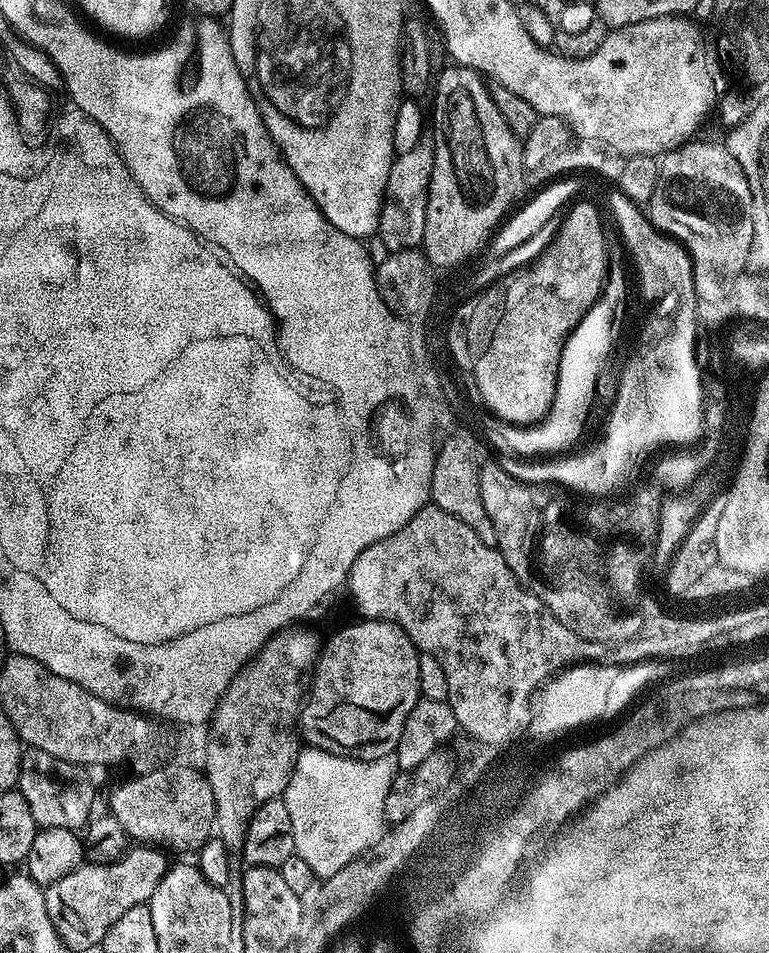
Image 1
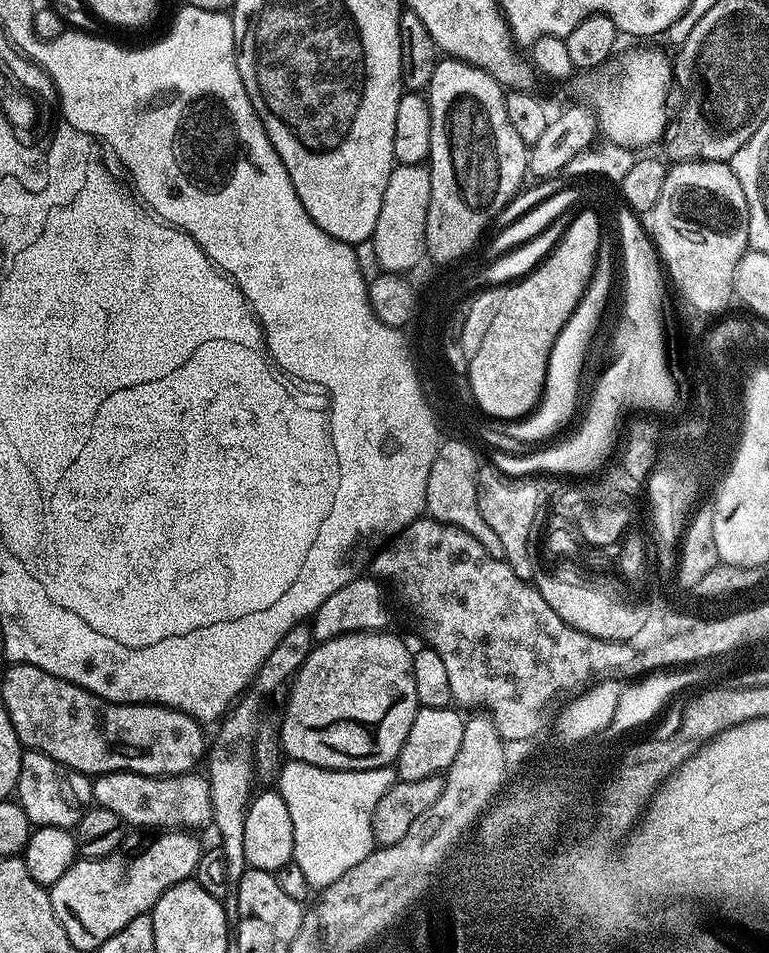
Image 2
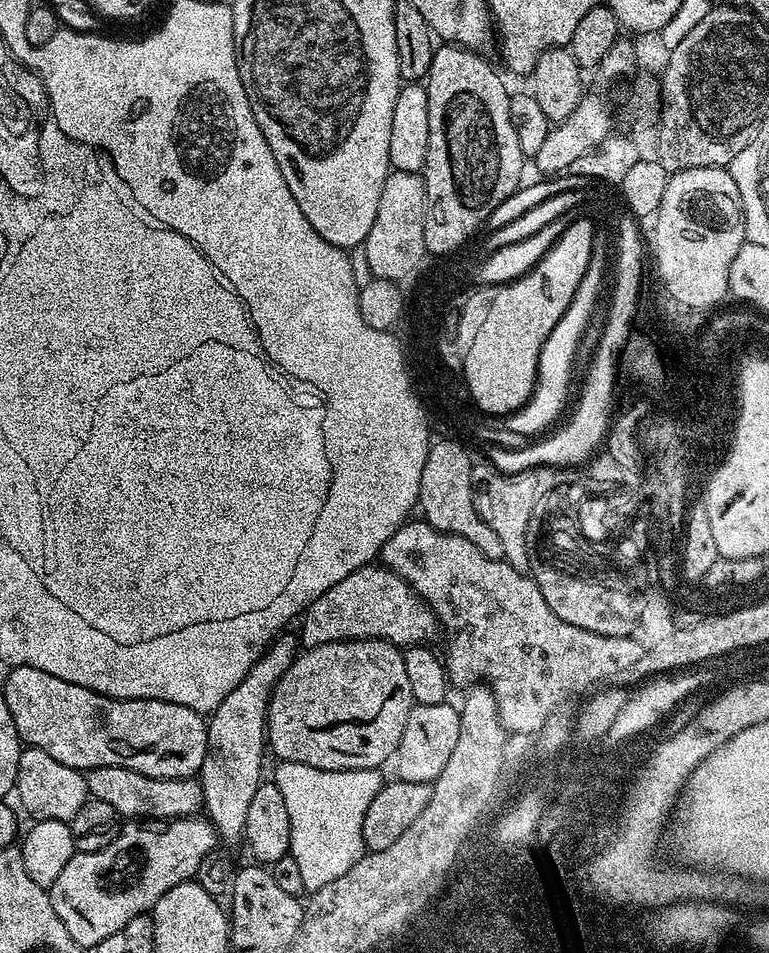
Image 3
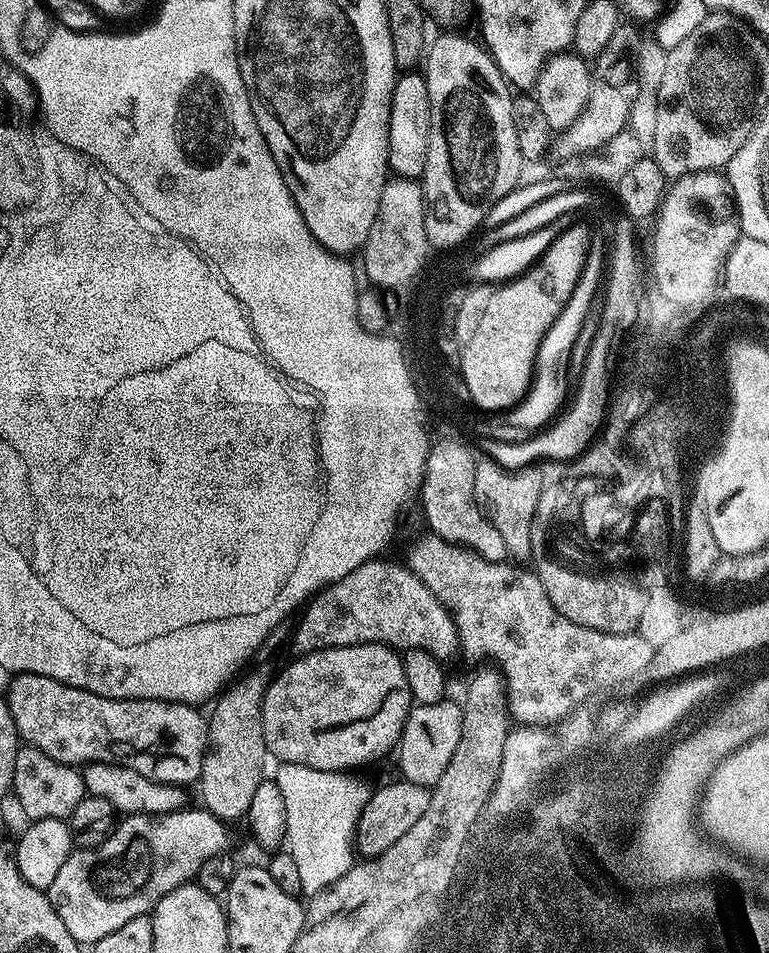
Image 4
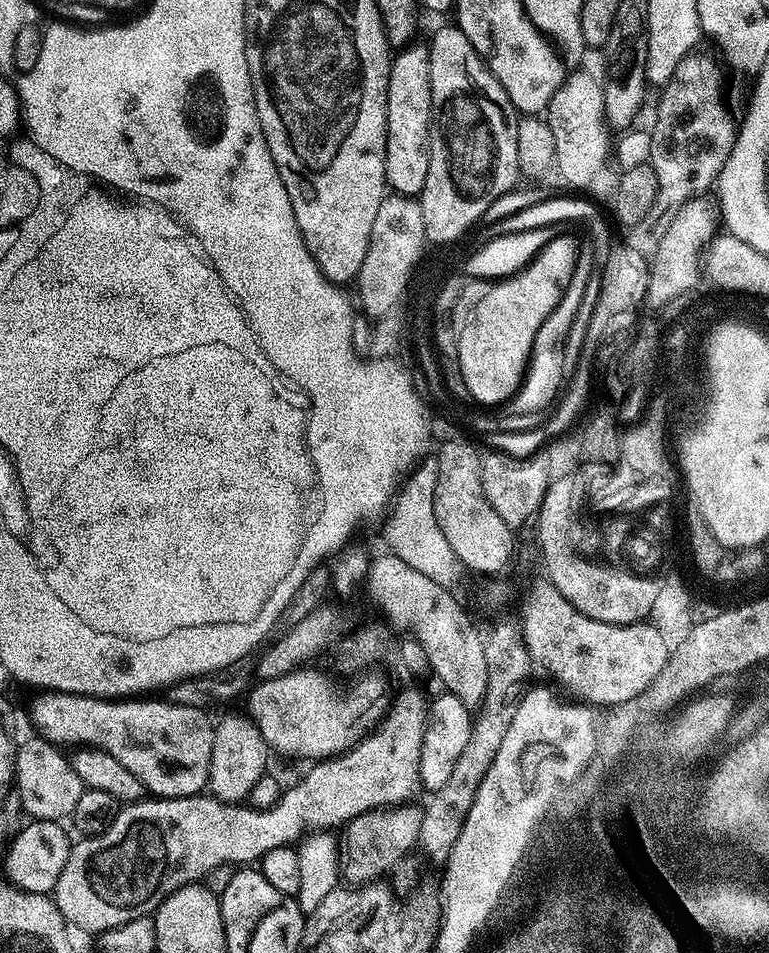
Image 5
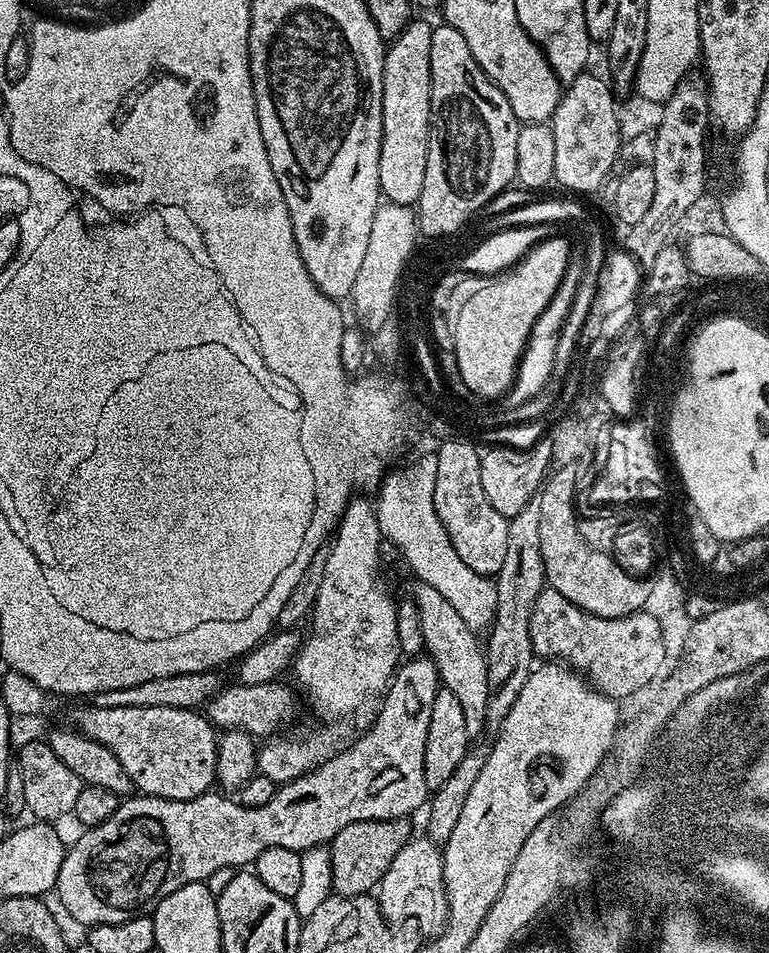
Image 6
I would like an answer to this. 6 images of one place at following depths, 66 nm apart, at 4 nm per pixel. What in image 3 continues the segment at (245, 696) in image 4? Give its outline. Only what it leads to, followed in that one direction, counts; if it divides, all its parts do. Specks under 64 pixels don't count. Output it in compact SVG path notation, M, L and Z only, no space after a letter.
M294 632L290 633L281 633L273 640L267 651L256 660L254 666L244 676L242 682L219 703L207 721L207 752L198 779L203 790L205 813L215 828L219 841L230 850L236 849L235 847L239 843L241 845L243 841L246 813L250 808L250 801L254 798L257 786L262 782L262 776L260 776L262 752L266 750L267 708L271 694L282 675L286 674L286 670L293 665L300 653L299 635Z

